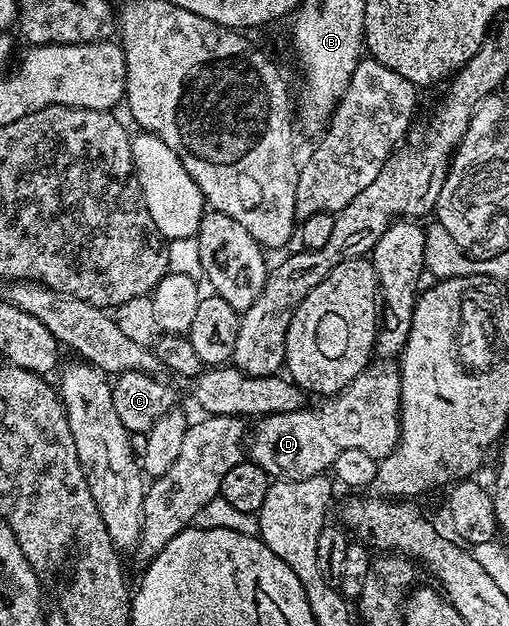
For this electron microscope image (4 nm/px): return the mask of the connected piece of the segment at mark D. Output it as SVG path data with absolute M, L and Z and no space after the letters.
M383 359L367 366L349 385L332 396L320 409L304 407L288 413L270 413L249 433L249 457L266 471L268 477L280 481L300 481L326 474L341 455L341 451L365 451L374 461L389 456L399 442L399 404L401 403L400 370L390 360Z

